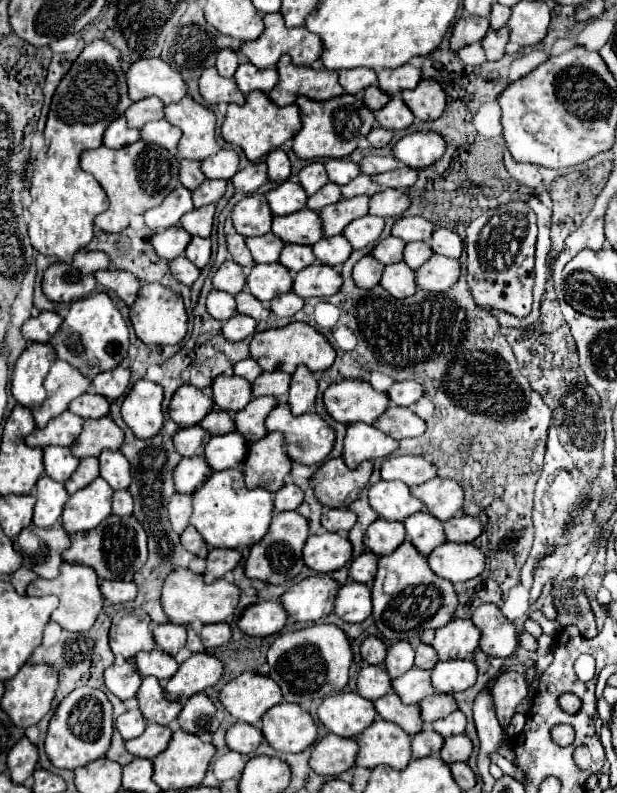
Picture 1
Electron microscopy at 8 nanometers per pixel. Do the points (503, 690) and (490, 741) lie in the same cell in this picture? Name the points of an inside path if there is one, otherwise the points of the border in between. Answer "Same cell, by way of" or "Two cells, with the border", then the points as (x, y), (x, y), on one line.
Two cells, with the border (494, 680), (494, 686), (492, 687), (492, 695), (494, 698), (494, 705), (496, 708), (497, 718), (499, 719), (500, 725), (503, 728)

